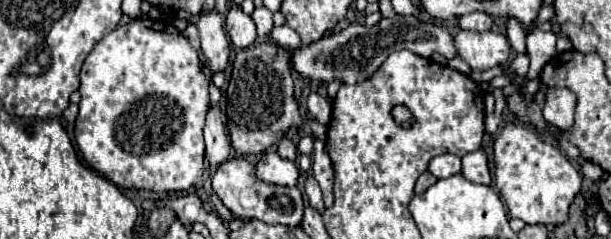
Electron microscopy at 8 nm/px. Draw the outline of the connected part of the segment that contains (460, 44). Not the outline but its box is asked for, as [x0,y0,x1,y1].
[454,31,510,69]

